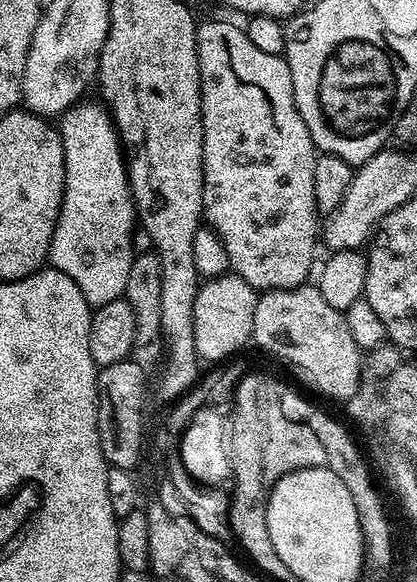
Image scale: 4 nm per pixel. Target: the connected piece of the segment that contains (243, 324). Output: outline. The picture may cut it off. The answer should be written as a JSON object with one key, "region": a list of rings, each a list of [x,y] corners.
{"region":[[[233,272],[206,279],[193,304],[193,340],[200,359],[207,364],[222,364],[234,359],[246,342],[252,341],[253,312],[257,308],[257,291]]]}

